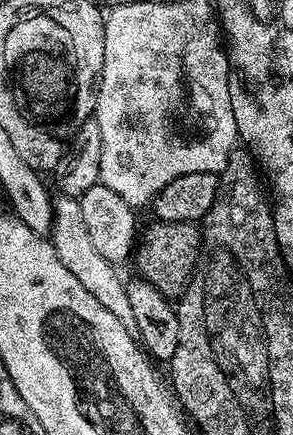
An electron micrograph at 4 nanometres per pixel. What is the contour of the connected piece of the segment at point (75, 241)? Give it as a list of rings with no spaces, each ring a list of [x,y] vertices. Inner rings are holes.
[[[60,196],[53,201],[50,241],[54,252],[58,252],[58,260],[62,260],[64,267],[77,278],[78,284],[82,284],[82,288],[86,288],[86,292],[90,292],[90,296],[94,296],[94,300],[98,300],[98,304],[106,308],[106,312],[114,312],[114,316],[118,316],[118,324],[122,324],[126,332],[135,335],[136,321],[134,312],[130,309],[125,279],[120,279],[120,274],[116,271],[119,269],[93,247],[90,232],[82,220],[80,199]]]

